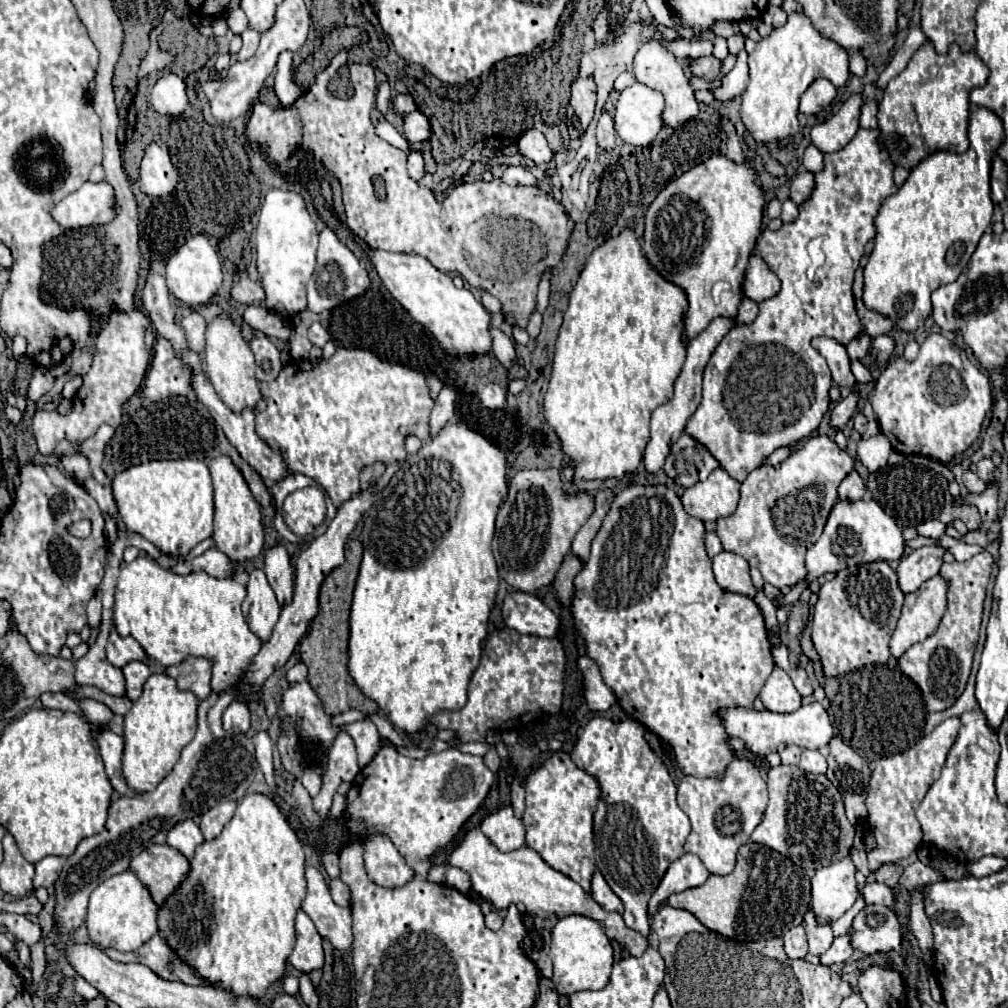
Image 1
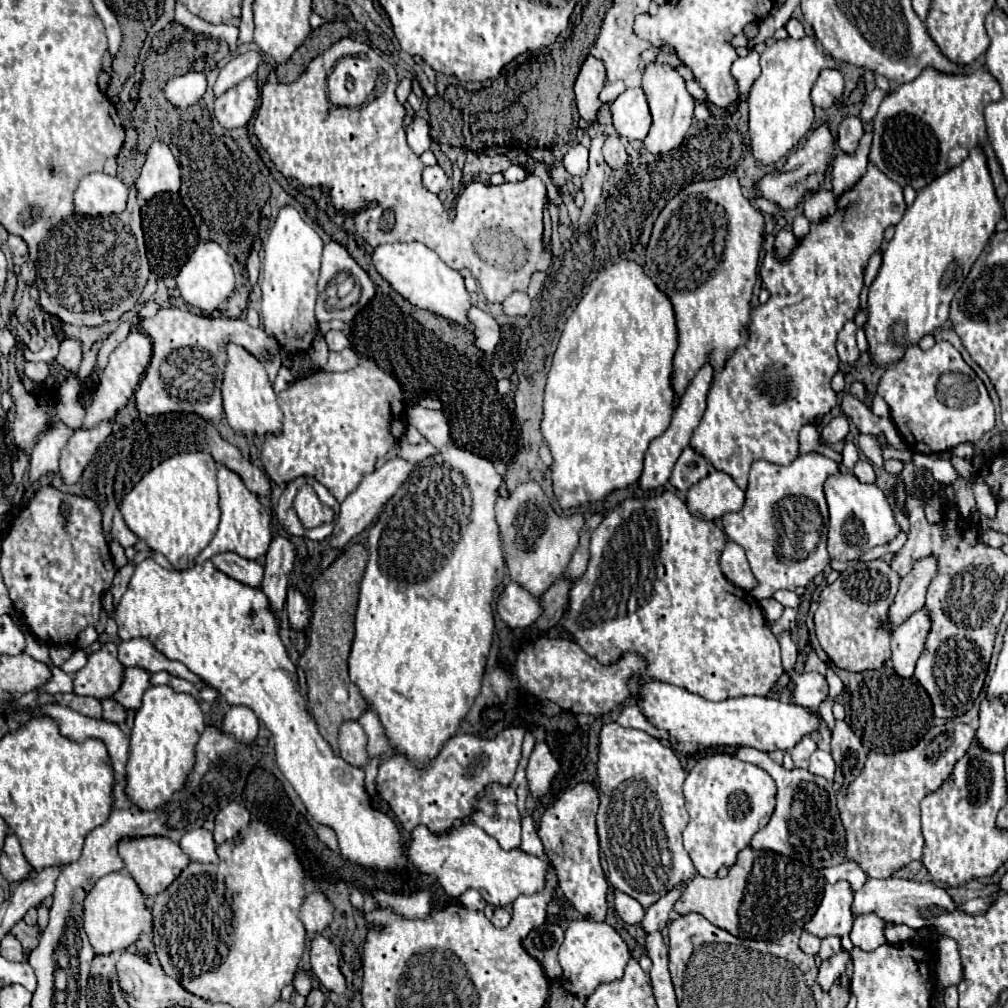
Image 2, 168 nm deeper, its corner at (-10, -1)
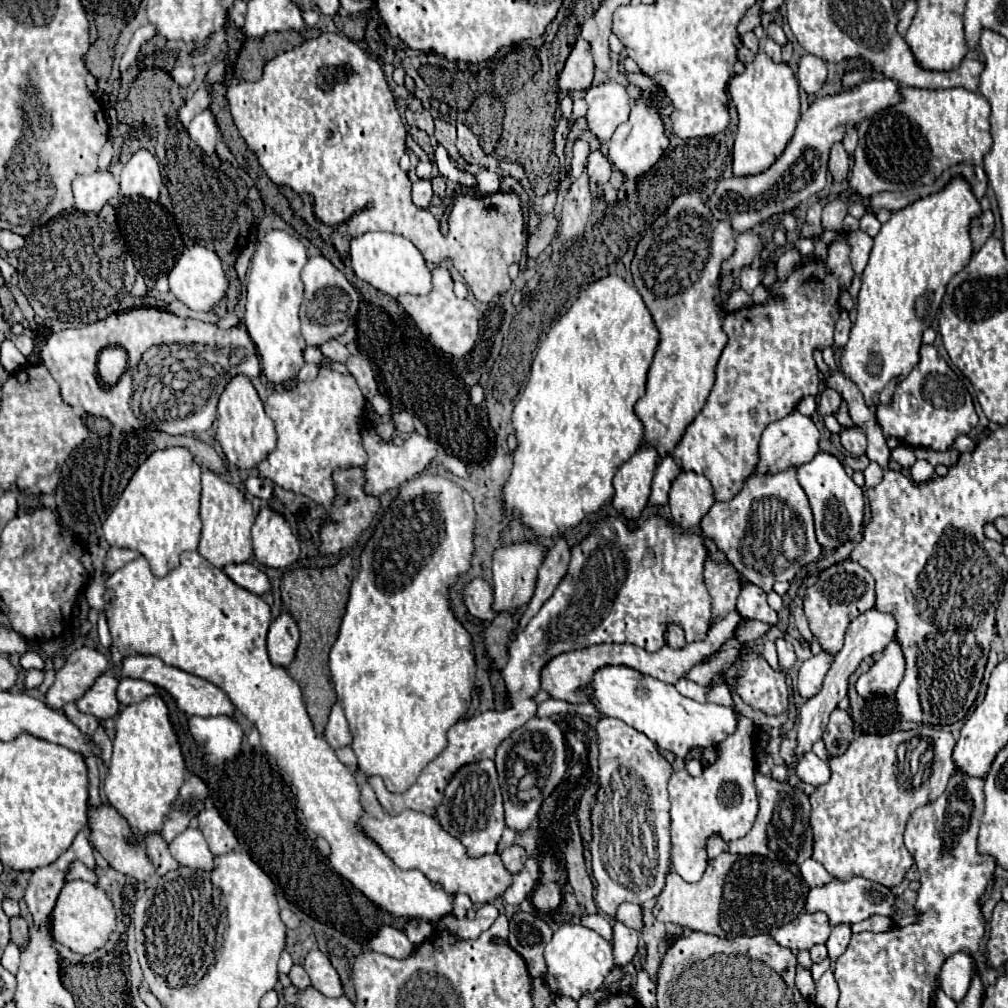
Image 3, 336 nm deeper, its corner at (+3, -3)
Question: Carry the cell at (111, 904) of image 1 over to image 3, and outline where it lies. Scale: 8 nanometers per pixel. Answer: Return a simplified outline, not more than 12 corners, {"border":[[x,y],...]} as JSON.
{"border":[[65,883],[53,911],[57,943],[89,955],[117,927],[97,883]]}

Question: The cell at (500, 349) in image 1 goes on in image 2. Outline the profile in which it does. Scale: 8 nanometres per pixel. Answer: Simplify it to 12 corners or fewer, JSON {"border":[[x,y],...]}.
{"border":[[476,305],[468,309],[476,347],[494,353],[500,325]]}

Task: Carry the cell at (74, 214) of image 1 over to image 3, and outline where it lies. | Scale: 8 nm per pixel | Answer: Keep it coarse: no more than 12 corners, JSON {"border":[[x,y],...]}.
{"border":[[109,171],[73,181],[73,207],[99,213],[119,193]]}

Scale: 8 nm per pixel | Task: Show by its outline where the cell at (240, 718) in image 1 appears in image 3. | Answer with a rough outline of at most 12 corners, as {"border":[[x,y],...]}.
{"border":[[229,715],[189,717],[207,763],[239,753],[243,729]]}

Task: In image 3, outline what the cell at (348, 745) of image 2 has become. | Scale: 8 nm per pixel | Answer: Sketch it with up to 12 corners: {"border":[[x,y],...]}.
{"border":[[333,705],[325,727],[325,741],[333,749],[353,741],[347,717]]}

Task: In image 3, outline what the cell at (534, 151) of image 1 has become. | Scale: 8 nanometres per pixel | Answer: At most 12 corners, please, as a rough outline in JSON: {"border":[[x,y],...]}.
{"border":[[577,139],[573,149],[571,175],[575,179],[583,173],[589,143]]}

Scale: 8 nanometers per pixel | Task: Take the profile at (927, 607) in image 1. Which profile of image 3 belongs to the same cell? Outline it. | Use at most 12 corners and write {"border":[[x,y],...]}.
{"border":[[893,637],[883,657],[859,677],[857,693],[891,695],[905,671],[905,655]]}

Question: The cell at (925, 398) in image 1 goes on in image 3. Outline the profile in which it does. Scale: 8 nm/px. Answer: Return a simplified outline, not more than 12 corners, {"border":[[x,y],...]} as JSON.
{"border":[[933,345],[877,405],[885,437],[947,451],[977,425]]}

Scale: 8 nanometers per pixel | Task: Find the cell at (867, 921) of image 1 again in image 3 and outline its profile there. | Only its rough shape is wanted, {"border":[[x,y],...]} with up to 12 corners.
{"border":[[835,925],[825,943],[831,961],[847,949],[851,925]]}

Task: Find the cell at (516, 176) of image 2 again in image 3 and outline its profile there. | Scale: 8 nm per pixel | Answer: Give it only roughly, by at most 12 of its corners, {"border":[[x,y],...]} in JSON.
{"border":[[481,171],[479,191],[483,195],[499,191],[499,175]]}

